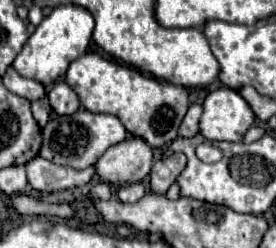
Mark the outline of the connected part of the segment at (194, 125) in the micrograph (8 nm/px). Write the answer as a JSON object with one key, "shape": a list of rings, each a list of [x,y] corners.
{"shape":[[[192,103],[192,105],[188,107],[188,113],[186,113],[184,119],[182,119],[182,125],[180,125],[180,129],[178,129],[178,135],[180,135],[180,137],[194,137],[194,135],[198,133],[200,115],[202,115],[202,105]]]}

